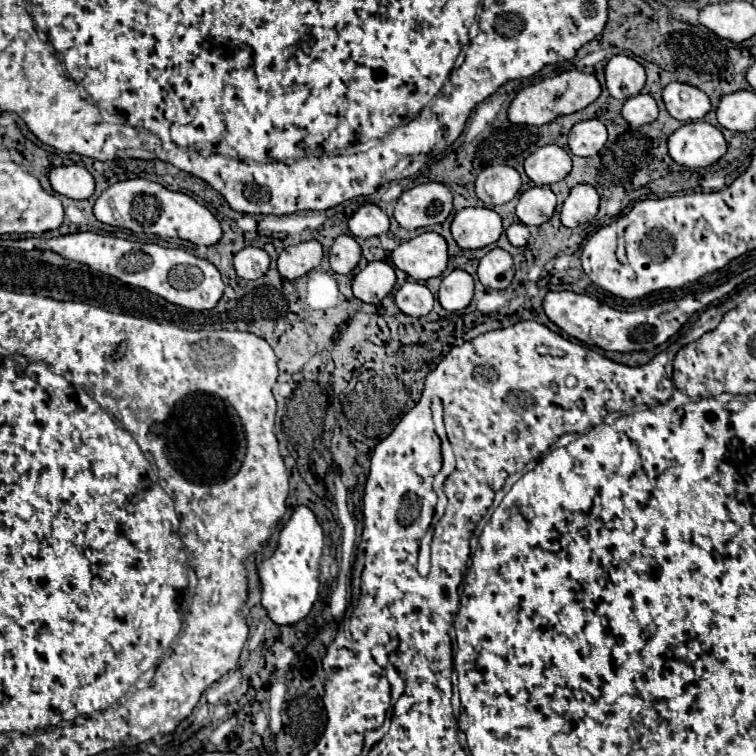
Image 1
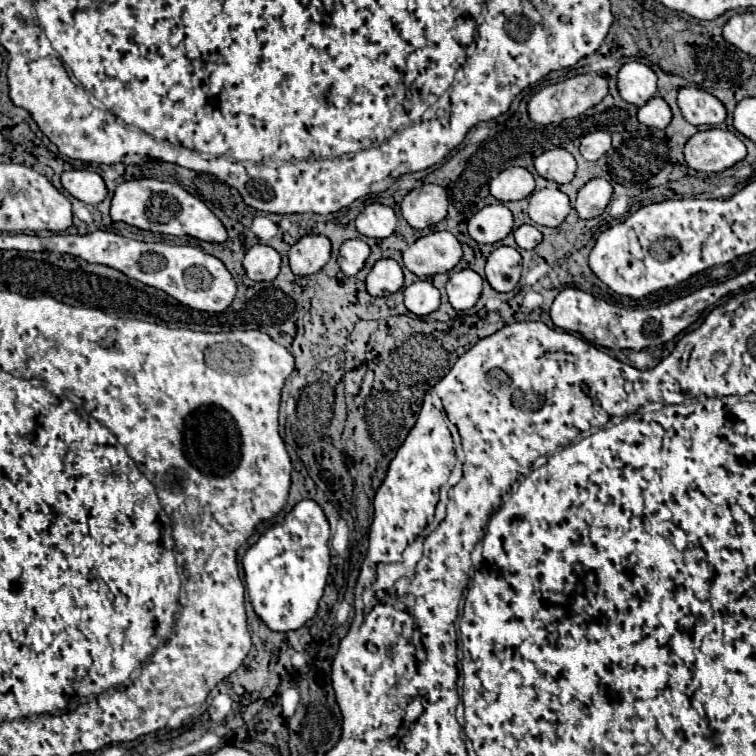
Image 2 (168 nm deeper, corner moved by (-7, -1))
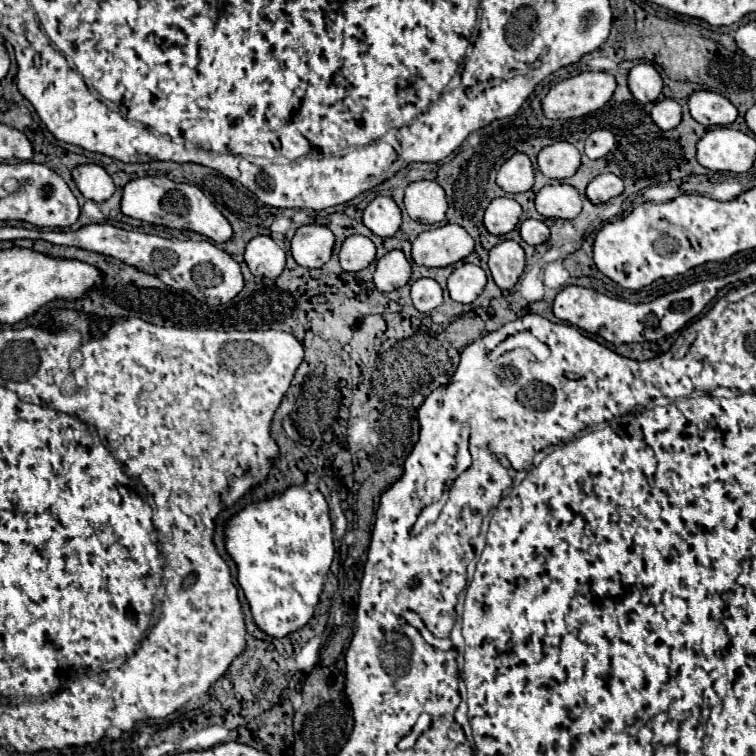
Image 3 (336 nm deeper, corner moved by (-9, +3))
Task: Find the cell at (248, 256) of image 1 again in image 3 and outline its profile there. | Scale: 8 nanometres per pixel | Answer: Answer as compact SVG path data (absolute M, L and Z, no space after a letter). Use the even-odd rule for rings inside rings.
M256 236L246 246L246 264L254 276L278 278L286 264L286 252L270 238Z

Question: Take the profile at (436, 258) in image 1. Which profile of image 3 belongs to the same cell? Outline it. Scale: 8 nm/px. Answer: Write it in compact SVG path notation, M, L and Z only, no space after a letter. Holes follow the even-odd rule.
M444 224L440 228L422 232L412 244L414 262L430 268L452 266L472 252L472 236L458 224Z

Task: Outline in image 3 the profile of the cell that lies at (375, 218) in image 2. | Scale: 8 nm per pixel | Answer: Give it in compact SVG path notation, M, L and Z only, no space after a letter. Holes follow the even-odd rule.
M376 196L364 210L364 226L380 238L390 238L402 224L400 208L390 196Z

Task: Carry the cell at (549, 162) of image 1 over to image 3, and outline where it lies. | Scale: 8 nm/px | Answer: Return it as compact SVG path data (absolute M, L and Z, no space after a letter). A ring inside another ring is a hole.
M556 142L538 154L538 168L544 176L566 180L574 176L580 166L580 152L570 142Z

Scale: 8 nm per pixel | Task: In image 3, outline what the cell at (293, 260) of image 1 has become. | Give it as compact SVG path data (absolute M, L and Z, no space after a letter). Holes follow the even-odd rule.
M320 224L300 226L292 238L292 256L304 268L324 266L334 248L334 234Z

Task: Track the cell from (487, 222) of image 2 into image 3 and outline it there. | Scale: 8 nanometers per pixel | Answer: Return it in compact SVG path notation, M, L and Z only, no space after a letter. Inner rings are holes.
M494 198L484 214L484 226L490 234L502 236L516 228L522 216L522 206L514 198Z

